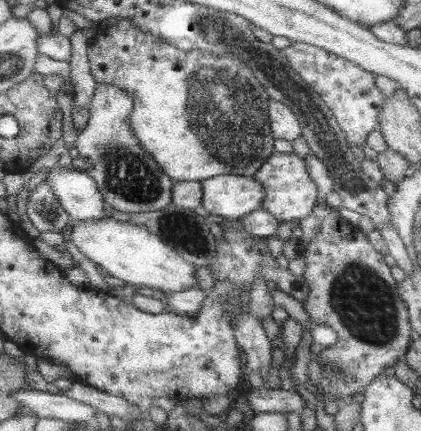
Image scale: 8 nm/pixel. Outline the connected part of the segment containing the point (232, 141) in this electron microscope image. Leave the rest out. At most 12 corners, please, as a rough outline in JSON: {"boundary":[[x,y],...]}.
{"boundary":[[125,18],[89,41],[96,82],[176,182],[255,178],[273,98],[236,53]]}

